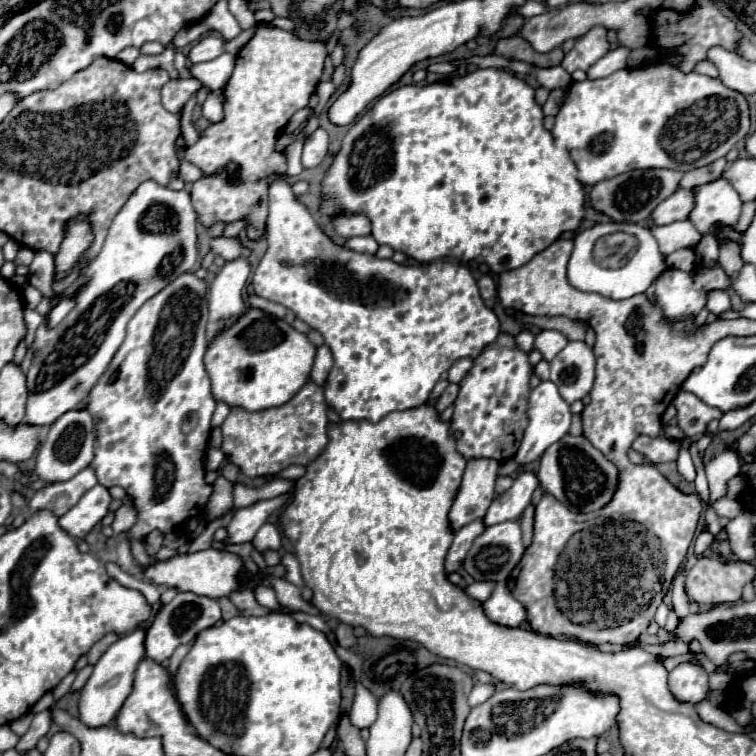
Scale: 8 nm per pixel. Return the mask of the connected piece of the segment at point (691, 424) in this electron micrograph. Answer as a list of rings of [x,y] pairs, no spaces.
[[[679,392],[675,396],[673,404],[677,408],[677,420],[679,420],[679,428],[681,428],[683,436],[703,434],[707,430],[707,424],[713,418],[719,420],[723,416],[721,410],[703,404],[697,396],[693,396],[689,392]]]

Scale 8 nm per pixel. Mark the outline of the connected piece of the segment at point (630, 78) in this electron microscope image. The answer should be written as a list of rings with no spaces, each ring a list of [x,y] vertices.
[[[655,64],[653,68],[647,66],[647,68],[635,68],[635,70],[629,70],[629,68],[623,68],[623,70],[617,70],[605,78],[597,78],[597,80],[583,80],[583,82],[571,82],[569,88],[567,88],[567,96],[555,116],[555,126],[551,130],[555,142],[559,144],[565,144],[575,166],[577,166],[577,178],[579,182],[583,184],[597,184],[599,180],[607,180],[607,178],[613,178],[613,176],[619,176],[623,172],[629,172],[629,170],[635,170],[635,168],[671,168],[671,170],[681,170],[681,172],[689,172],[693,168],[701,168],[701,166],[707,166],[711,162],[715,162],[717,158],[725,156],[739,140],[743,140],[747,134],[749,134],[749,128],[751,128],[751,122],[749,122],[749,106],[747,106],[747,100],[741,92],[737,90],[731,90],[727,86],[721,84],[719,78],[711,78],[711,76],[703,76],[703,74],[697,74],[697,72],[681,72],[679,68],[671,66],[671,64]]]

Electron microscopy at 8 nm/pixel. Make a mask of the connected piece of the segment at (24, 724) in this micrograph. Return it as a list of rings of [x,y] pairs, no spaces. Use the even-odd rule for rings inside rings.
[[[27,712],[27,714],[23,714],[21,718],[13,720],[9,726],[11,726],[11,730],[13,730],[17,736],[23,736],[23,734],[29,730],[31,720],[33,720],[33,714],[31,714],[31,712]]]

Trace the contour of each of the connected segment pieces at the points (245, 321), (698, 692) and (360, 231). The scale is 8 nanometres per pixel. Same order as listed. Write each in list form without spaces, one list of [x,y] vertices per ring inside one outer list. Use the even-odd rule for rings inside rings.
[[[249,308],[227,332],[221,332],[205,352],[205,368],[215,400],[245,410],[265,410],[287,404],[309,380],[317,348],[287,322]]]
[[[681,662],[669,672],[669,688],[677,700],[697,704],[709,692],[707,672],[697,664]]]
[[[355,214],[355,216],[337,216],[333,220],[335,232],[341,234],[343,238],[351,238],[351,236],[369,236],[371,234],[371,222],[363,216],[363,214]]]

